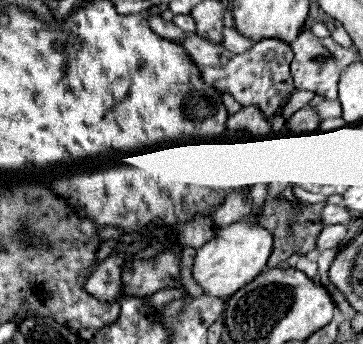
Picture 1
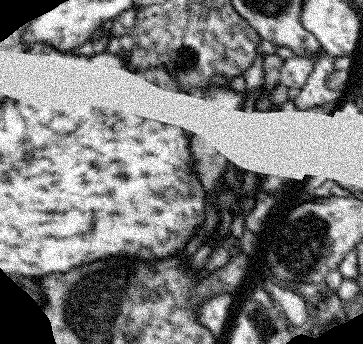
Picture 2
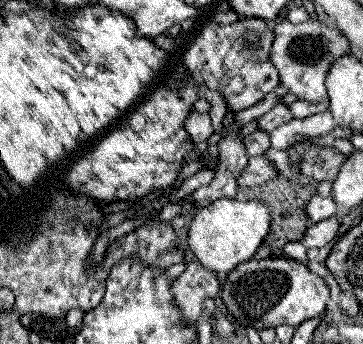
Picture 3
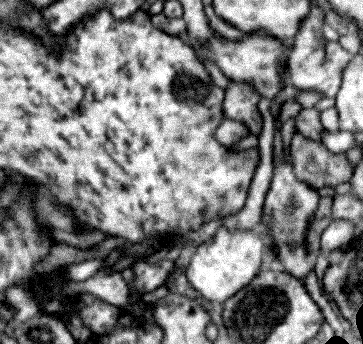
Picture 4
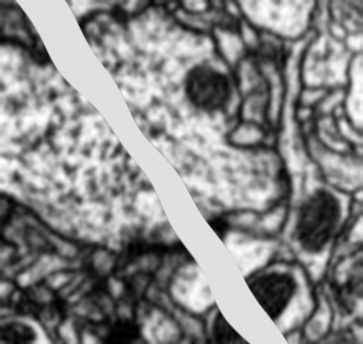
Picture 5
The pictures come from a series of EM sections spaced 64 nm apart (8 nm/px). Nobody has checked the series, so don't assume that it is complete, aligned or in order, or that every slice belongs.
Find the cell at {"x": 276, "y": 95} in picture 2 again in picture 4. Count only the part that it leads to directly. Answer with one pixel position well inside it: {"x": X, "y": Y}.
{"x": 291, "y": 109}

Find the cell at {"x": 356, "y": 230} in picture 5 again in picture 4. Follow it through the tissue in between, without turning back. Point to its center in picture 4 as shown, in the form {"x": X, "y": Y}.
{"x": 340, "y": 233}

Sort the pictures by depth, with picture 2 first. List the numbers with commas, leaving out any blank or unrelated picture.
2, 3, 1, 4, 5

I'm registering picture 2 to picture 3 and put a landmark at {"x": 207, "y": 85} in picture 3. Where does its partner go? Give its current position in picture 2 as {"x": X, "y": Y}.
{"x": 198, "y": 65}

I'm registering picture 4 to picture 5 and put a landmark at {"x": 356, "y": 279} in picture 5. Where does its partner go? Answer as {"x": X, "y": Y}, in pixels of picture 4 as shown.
{"x": 348, "y": 293}

